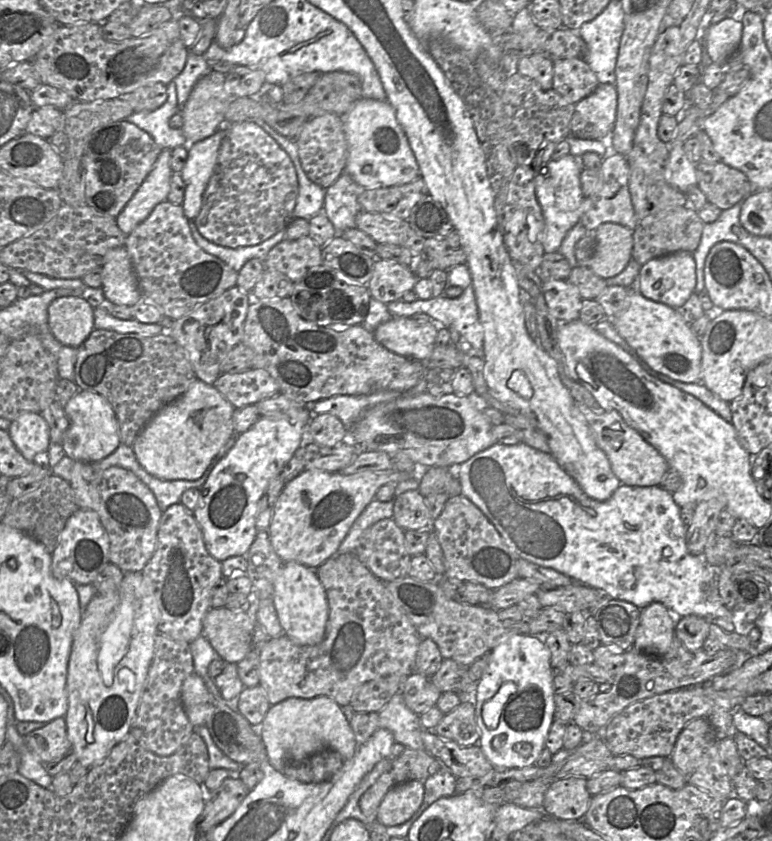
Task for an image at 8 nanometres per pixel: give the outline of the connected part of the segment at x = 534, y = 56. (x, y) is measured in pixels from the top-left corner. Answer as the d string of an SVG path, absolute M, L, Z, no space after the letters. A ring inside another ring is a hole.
M540 52L525 53L518 57L515 71L535 81L543 90L553 89L553 59Z

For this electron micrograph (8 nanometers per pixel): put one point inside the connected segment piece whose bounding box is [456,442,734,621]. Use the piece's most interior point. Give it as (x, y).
(633, 546)

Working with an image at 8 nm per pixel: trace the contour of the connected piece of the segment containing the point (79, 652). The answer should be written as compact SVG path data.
M124 572L124 579L120 585L112 592L97 593L89 602L82 613L81 623L74 635L67 674L67 701L68 709L64 716L66 723L66 732L68 739L71 742L71 748L76 754L77 761L87 769L99 765L109 755L111 749L123 740L130 732L130 727L136 715L136 710L140 702L145 683L148 676L148 670L152 663L155 652L155 640L158 631L159 609L155 597L151 591L149 580L142 572Z

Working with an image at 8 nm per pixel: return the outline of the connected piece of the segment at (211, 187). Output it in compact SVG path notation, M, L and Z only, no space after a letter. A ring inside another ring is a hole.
M252 121L227 123L224 125L224 128L225 137L219 149L216 167L204 192L200 212L193 221L199 233L204 238L217 245L230 248L258 245L275 235L280 230L286 230L287 225L293 219L292 213L295 208L298 195L298 179L296 170L286 151L257 123Z

